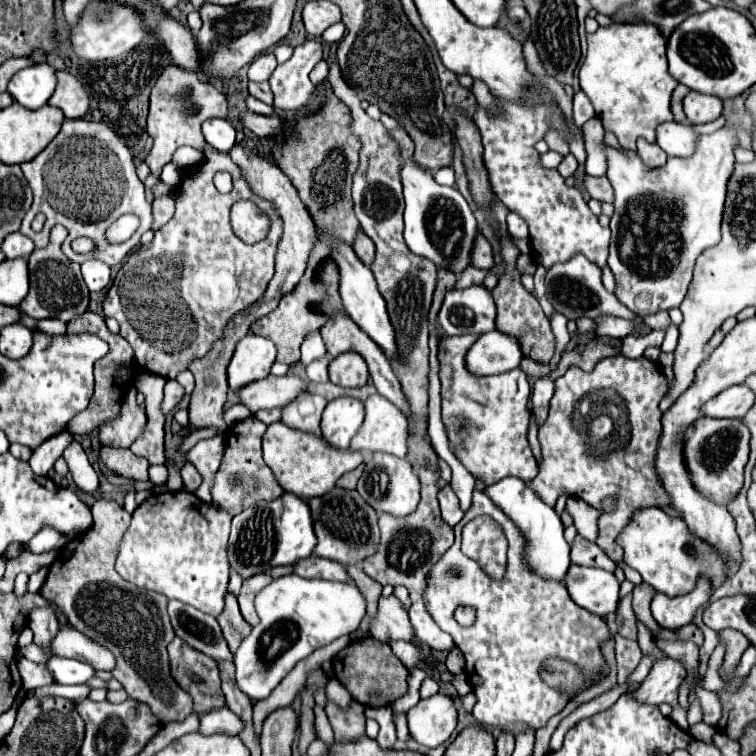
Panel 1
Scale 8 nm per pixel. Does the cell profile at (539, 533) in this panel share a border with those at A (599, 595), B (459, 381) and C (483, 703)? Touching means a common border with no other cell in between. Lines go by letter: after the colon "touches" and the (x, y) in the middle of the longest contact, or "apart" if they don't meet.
A: touches (566, 571)
B: touches (504, 477)
C: touches (522, 538)

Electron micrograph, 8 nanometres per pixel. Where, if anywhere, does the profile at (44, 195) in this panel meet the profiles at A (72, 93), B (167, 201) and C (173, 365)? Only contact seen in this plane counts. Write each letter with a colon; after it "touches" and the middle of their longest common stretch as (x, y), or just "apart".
A: touches (74, 118)
B: touches (152, 216)
C: touches (130, 253)

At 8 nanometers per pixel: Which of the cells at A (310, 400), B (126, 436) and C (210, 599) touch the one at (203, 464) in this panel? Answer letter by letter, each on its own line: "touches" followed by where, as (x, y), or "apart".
A: apart
B: apart
C: touches (200, 498)

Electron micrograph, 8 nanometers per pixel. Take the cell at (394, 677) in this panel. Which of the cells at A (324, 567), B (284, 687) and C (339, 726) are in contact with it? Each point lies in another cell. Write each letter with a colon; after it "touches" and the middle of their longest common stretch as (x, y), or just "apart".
A: apart
B: touches (340, 651)
C: touches (358, 702)

